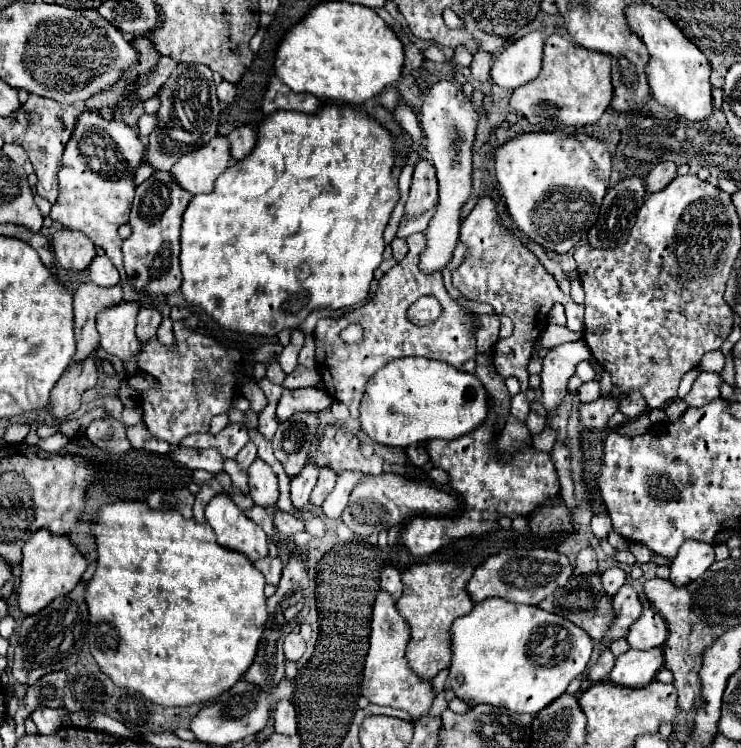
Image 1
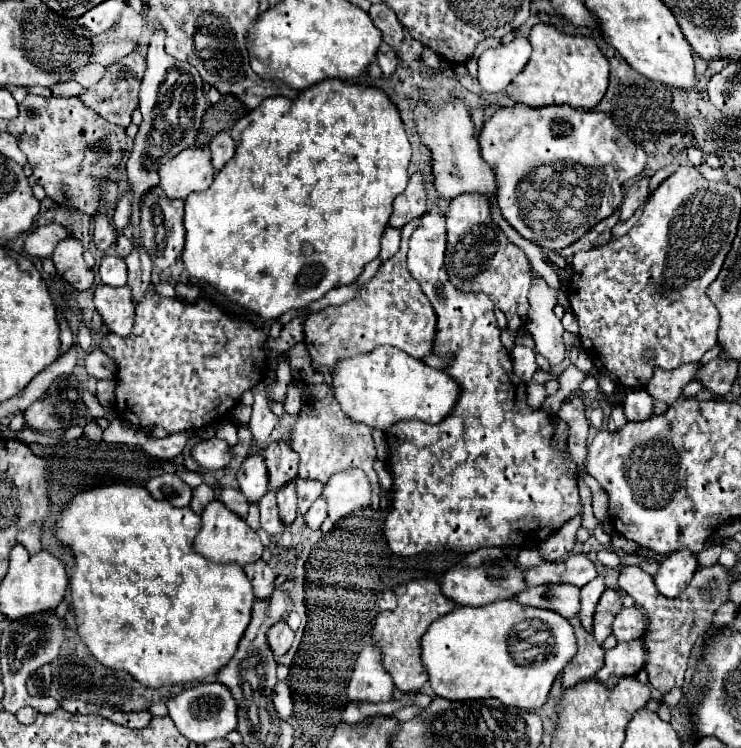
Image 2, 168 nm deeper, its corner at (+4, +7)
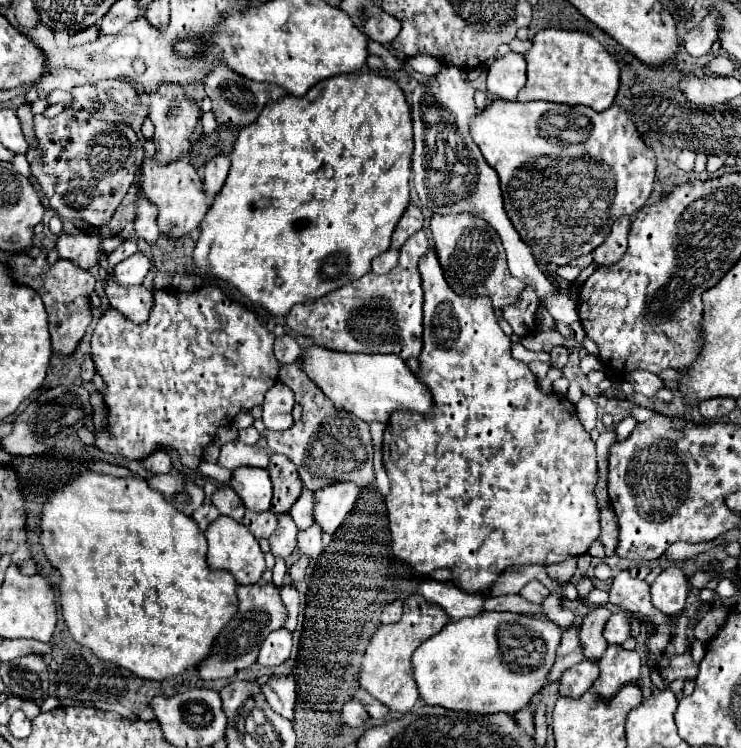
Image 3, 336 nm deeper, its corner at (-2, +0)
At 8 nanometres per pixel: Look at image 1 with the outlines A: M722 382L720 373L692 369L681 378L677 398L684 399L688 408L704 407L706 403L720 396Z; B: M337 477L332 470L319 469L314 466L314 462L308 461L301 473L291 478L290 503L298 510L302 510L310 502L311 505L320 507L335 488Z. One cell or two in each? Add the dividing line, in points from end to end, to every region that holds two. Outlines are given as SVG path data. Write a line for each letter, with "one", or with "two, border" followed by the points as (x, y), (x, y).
A: two, border (701, 372), (694, 379), (684, 398)
B: two, border (319, 469), (315, 484), (308, 498), (310, 501)

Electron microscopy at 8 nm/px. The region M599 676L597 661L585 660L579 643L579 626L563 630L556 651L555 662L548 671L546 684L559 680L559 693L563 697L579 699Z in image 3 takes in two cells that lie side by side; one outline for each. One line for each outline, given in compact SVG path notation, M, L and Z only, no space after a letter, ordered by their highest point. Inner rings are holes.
M571 626L563 630L555 662L546 677L546 684L558 681L566 669L578 665L583 658L582 644L579 643L579 626Z
M585 660L566 669L559 678L559 693L563 697L579 699L587 690L592 689L593 682L599 676L597 661Z

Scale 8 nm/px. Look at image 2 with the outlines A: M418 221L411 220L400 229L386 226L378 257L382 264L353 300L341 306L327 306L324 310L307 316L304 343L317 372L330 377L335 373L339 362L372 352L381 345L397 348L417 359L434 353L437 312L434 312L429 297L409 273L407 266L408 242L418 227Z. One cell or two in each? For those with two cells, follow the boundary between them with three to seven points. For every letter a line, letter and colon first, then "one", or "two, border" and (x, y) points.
A: two, border (400, 229), (398, 250), (382, 261)

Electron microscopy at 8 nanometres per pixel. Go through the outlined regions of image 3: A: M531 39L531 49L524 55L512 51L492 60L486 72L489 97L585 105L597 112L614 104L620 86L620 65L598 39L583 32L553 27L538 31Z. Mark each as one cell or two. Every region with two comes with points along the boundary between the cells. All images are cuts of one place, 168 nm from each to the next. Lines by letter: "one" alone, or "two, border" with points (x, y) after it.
A: two, border (524, 55), (525, 83), (518, 91), (517, 99)

